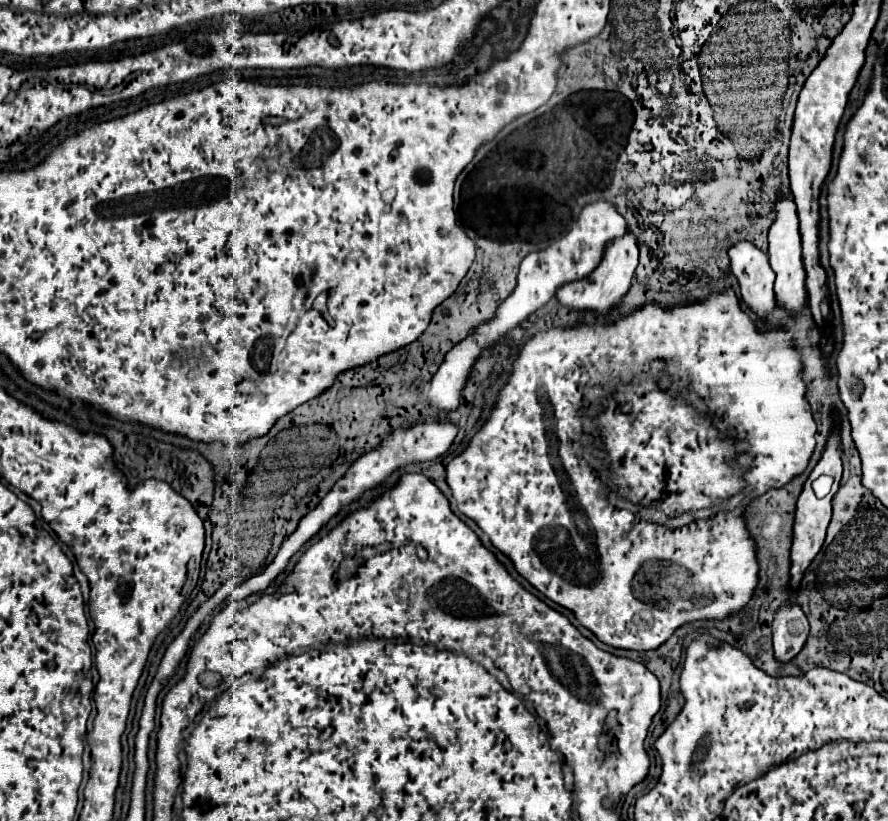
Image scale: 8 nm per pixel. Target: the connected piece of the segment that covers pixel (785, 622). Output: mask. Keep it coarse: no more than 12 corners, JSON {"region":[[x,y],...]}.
{"region":[[783,604],[773,620],[777,662],[791,662],[809,638],[799,604]]}

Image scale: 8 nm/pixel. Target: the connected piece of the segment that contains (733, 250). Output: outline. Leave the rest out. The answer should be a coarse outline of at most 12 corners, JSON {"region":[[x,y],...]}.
{"region":[[741,240],[729,248],[745,304],[773,312],[775,276],[767,254]]}

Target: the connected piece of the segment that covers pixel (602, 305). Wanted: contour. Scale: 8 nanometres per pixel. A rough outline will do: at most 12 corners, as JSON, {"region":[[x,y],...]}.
{"region":[[627,230],[587,278],[563,284],[569,308],[605,314],[629,290],[639,258]]}

